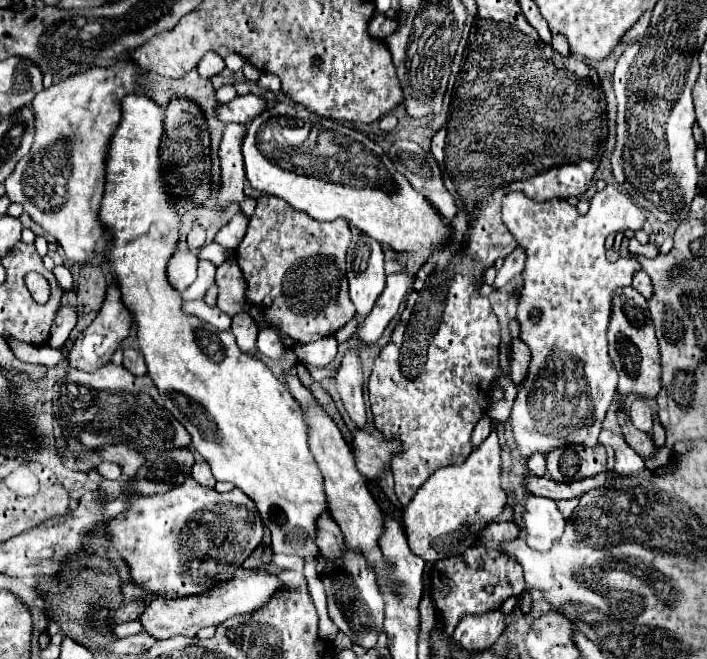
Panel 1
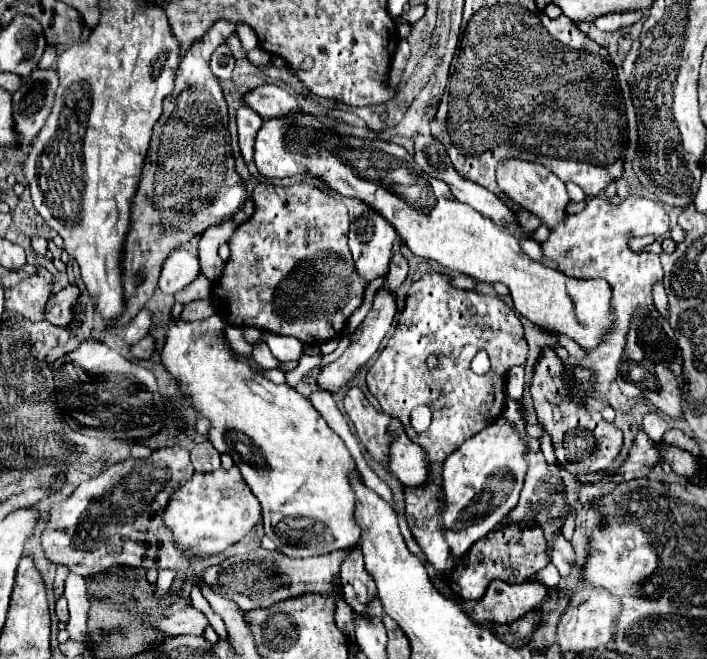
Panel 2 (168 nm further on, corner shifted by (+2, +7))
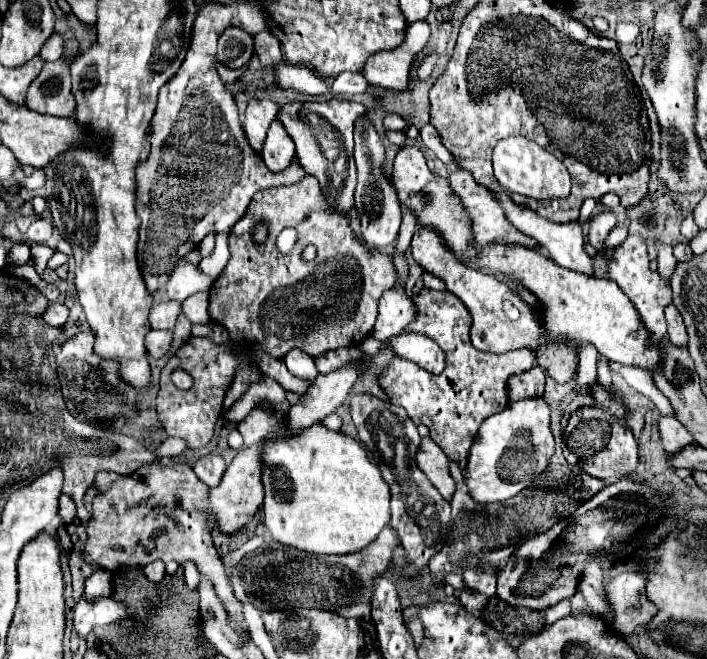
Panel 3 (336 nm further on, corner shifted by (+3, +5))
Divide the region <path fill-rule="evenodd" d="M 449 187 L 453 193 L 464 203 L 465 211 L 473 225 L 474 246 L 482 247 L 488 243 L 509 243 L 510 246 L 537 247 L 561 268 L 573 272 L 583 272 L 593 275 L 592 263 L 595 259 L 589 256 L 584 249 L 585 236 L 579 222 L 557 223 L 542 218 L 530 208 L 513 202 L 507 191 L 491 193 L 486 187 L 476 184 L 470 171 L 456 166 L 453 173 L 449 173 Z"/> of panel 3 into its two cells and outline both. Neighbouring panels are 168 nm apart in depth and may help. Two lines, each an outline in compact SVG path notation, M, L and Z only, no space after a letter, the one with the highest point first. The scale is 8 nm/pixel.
M456 166L453 173L449 173L449 175L450 178L447 179L449 180L449 187L461 199L461 203L464 203L465 211L467 211L470 223L473 225L474 246L482 247L488 245L488 243L497 242L509 243L510 246L536 247L536 242L533 238L520 233L519 229L514 228L514 225L510 224L507 217L505 217L501 204L494 200L491 192L486 187L476 184L470 171Z
M507 191L498 192L498 194L491 193L491 195L498 204L501 204L505 217L507 217L510 224L514 225L514 228L519 229L520 233L533 238L537 249L552 259L555 264L573 272L583 272L585 275L593 275L595 273L595 270L592 270L592 263L595 263L595 259L585 252L585 236L582 232L583 228L578 221L557 223L547 218L542 218L542 216L533 212L530 208L513 202Z

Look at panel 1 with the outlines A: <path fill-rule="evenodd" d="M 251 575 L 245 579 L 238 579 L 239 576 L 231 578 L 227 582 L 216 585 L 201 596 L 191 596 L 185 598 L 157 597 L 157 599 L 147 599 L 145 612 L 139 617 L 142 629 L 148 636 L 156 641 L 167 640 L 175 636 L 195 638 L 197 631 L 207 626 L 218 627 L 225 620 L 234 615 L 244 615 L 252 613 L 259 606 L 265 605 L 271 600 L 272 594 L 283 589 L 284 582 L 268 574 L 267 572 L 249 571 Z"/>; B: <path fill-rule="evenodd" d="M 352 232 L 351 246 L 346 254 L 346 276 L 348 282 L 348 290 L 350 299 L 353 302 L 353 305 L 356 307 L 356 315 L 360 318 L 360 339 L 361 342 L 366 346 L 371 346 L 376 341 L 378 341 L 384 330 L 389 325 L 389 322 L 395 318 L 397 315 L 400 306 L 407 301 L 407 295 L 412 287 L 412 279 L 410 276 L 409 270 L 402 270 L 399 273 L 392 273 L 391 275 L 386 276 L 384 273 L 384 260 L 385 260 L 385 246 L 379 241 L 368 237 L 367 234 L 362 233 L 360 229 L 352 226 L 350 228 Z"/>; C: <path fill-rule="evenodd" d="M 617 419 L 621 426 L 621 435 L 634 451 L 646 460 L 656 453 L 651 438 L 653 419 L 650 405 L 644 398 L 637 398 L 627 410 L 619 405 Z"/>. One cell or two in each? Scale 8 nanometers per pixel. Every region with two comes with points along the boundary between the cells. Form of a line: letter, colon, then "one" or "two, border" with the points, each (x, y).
A: one
B: two, border (386, 276), (382, 291), (378, 295), (372, 309), (361, 321)
C: two, border (627, 410), (630, 422), (636, 428), (649, 434)

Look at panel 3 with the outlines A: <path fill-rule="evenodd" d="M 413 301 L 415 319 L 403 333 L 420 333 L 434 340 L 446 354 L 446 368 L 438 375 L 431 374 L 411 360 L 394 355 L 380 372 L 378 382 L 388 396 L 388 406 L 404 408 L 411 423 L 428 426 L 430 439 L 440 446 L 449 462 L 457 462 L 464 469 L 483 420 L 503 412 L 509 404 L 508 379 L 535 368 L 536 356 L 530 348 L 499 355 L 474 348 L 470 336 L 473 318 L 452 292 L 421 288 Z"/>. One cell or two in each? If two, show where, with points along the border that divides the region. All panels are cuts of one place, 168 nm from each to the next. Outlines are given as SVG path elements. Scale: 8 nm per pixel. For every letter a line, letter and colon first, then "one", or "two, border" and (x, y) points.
A: one

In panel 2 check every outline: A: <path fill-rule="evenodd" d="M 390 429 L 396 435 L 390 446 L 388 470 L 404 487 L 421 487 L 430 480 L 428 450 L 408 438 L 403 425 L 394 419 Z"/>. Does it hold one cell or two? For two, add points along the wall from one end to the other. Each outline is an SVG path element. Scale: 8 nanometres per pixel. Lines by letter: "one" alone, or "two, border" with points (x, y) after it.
A: one

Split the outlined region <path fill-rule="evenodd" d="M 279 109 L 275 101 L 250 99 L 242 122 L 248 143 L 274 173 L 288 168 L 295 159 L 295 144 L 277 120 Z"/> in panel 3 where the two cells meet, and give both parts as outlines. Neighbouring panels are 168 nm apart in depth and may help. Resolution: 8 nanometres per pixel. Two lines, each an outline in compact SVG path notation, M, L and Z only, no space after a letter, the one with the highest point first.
M250 99L247 102L242 125L246 139L254 151L261 151L261 145L264 143L272 121L277 119L279 109L279 104L269 99L262 101Z
M279 120L272 121L259 154L264 165L274 173L288 168L295 159L295 144Z

